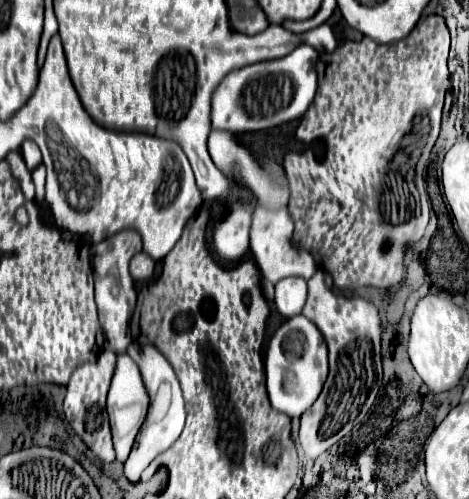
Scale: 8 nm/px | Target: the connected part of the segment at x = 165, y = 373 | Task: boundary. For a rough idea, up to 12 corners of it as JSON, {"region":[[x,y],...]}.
{"region":[[132,342],[150,409],[124,463],[128,481],[180,437],[186,409],[168,359]]}

